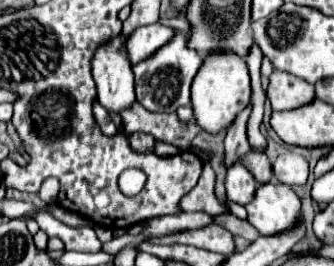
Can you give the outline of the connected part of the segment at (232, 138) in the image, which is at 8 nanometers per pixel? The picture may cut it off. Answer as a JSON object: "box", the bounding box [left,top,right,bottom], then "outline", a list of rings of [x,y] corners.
{"box":[224,106,250,166],"outline":[[[250,106],[244,112],[240,112],[236,122],[226,132],[226,140],[224,140],[224,166],[236,164],[236,160],[240,160],[250,150],[248,138],[246,138],[248,114],[250,114]]]}

